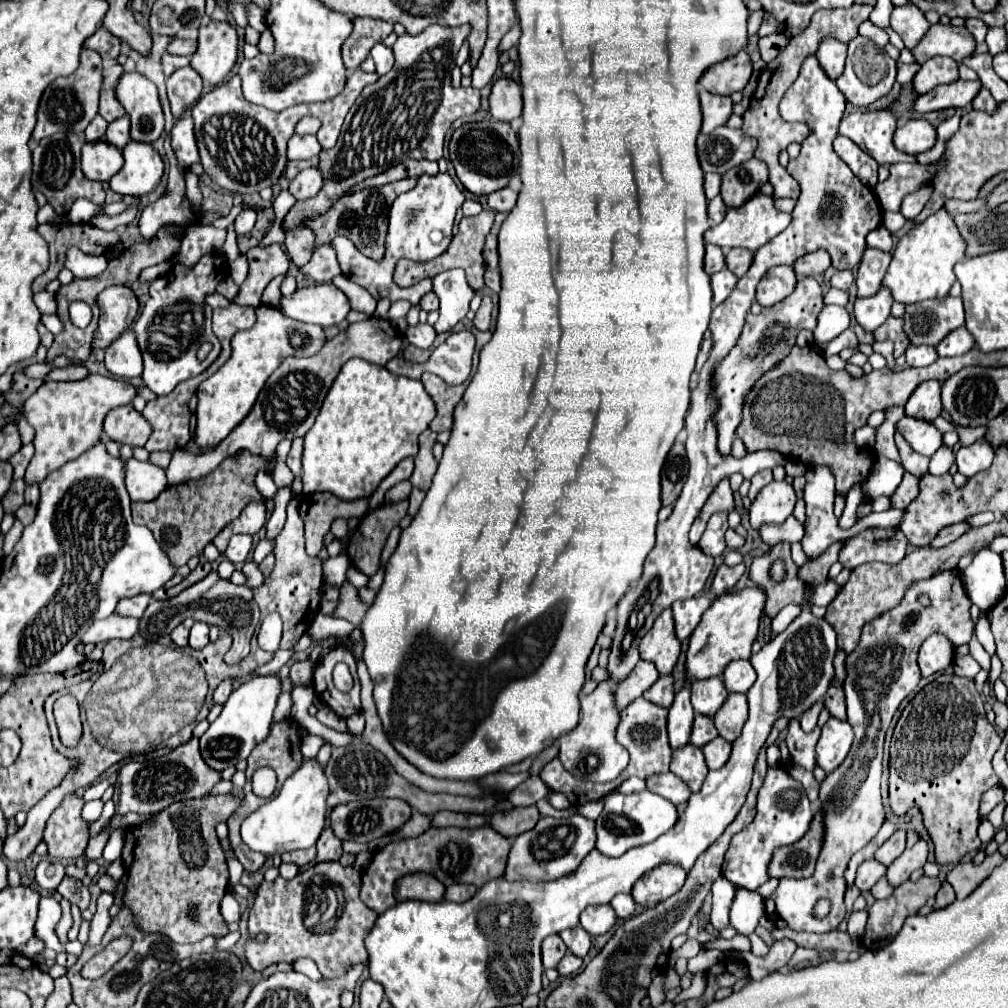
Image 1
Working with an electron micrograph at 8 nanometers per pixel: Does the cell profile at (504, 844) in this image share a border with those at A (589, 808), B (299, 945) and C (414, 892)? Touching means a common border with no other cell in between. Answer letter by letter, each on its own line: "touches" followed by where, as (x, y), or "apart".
A: apart
B: touches (362, 900)
C: touches (416, 872)

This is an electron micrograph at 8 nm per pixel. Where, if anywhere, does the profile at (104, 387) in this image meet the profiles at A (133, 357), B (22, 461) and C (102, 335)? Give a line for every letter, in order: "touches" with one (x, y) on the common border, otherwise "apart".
A: touches (119, 377)
B: touches (30, 460)
C: apart

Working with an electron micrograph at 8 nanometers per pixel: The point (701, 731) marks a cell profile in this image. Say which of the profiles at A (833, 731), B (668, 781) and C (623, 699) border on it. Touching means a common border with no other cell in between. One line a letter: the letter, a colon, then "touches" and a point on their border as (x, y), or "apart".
A: apart
B: apart
C: apart

